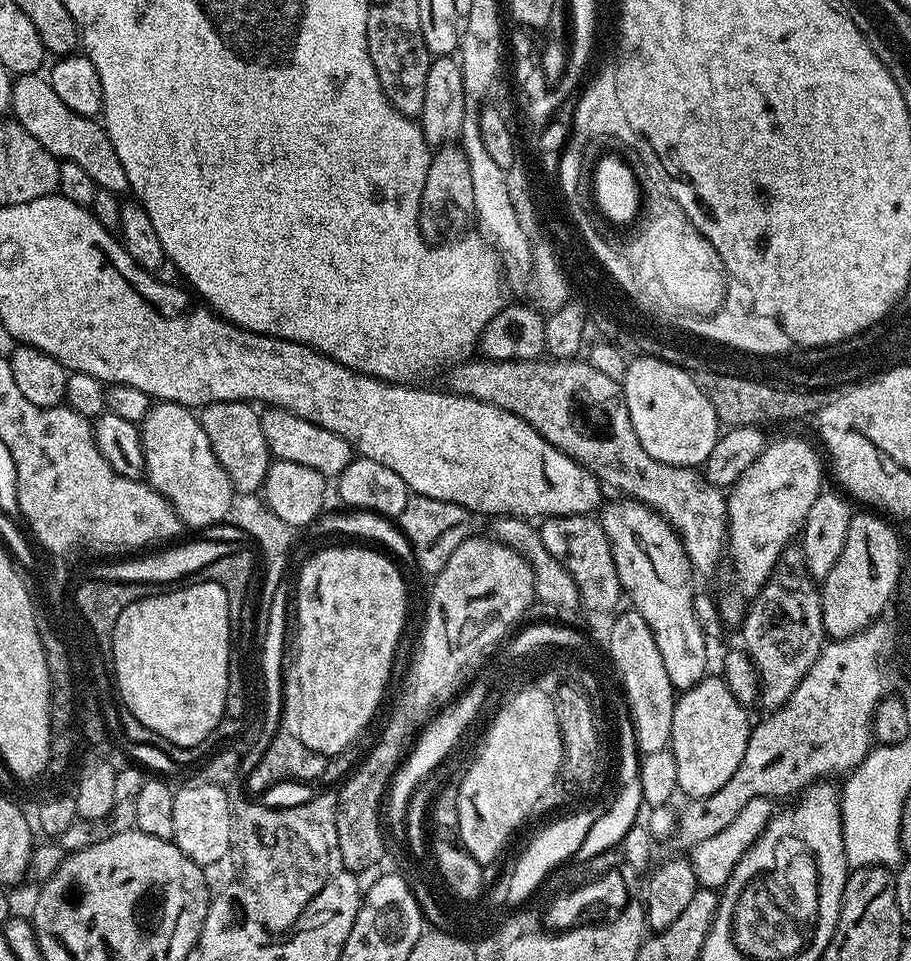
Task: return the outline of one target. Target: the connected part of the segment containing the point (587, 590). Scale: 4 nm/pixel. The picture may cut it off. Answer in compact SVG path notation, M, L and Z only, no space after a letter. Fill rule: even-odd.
M595 515L550 516L539 521L542 546L576 580L580 587L580 604L592 612L615 613L621 607L622 589L618 578L618 566L614 566L614 554L599 519Z

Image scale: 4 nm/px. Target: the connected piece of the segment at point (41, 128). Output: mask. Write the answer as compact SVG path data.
M39 73L19 75L13 81L11 102L13 119L53 157L77 162L99 188L110 190L116 195L129 191L126 170L123 169L103 125L97 119L77 114L63 105L45 77Z

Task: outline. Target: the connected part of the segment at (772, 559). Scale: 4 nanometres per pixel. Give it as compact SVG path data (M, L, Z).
M784 436L773 444L771 441L764 453L744 471L742 478L731 485L727 493L726 552L730 560L732 556L732 572L741 593L732 592L719 601L720 616L725 625L736 626L743 621L746 598L760 593L780 555L799 537L806 514L810 514L810 506L814 506L814 498L818 498L820 491L820 460L815 450L796 436Z

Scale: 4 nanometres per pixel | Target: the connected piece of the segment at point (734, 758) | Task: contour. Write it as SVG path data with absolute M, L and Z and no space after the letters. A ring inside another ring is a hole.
M709 674L693 688L679 693L674 706L670 751L677 766L677 789L697 800L714 794L730 782L748 745L749 709L740 704L720 674Z

